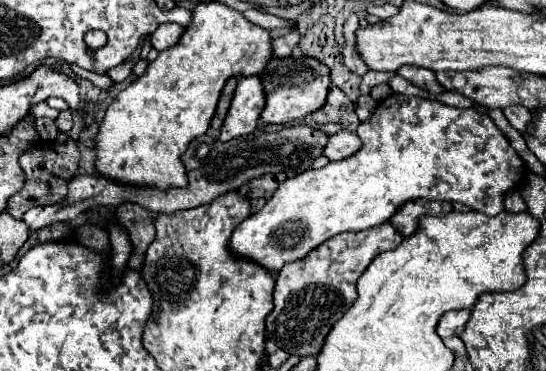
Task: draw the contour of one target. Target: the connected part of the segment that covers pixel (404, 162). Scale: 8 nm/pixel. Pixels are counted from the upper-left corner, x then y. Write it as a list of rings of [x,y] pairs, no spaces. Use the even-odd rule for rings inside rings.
[[[392,93],[378,103],[372,117],[356,129],[356,135],[360,137],[362,147],[352,157],[330,161],[322,169],[308,169],[294,179],[280,183],[266,205],[234,229],[230,239],[232,251],[268,267],[272,273],[278,273],[282,265],[302,259],[306,253],[338,233],[364,231],[390,221],[404,203],[414,199],[458,201],[474,211],[494,217],[504,211],[504,195],[516,187],[524,175],[524,161],[512,149],[506,135],[486,113],[480,113],[474,107],[458,109],[436,99],[430,101]]]

